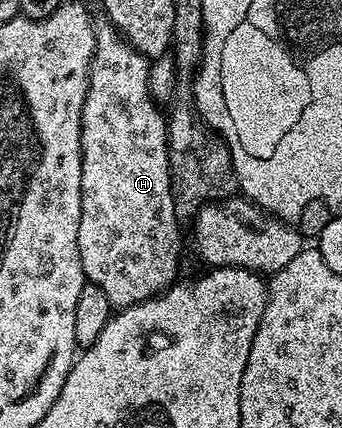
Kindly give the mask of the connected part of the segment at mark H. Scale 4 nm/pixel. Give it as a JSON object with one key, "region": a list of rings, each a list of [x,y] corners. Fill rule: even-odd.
{"region":[[[103,25],[95,32],[95,55],[91,59],[91,75],[87,79],[87,96],[83,106],[81,125],[81,153],[83,168],[81,169],[81,225],[77,229],[77,245],[81,253],[81,265],[86,282],[100,286],[108,297],[112,308],[122,309],[134,307],[135,304],[153,298],[167,290],[176,282],[179,271],[179,223],[175,214],[175,198],[171,192],[171,170],[169,169],[169,153],[167,152],[167,120],[160,104],[155,102],[149,89],[147,73],[148,60],[139,51],[134,51],[126,39],[110,25]]]}

